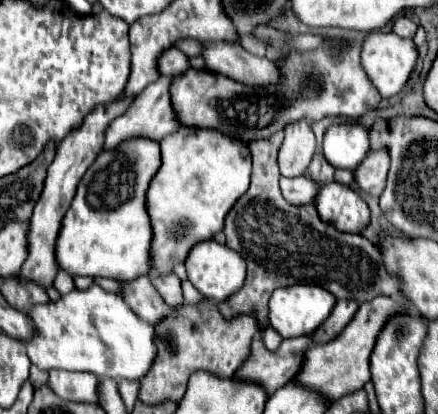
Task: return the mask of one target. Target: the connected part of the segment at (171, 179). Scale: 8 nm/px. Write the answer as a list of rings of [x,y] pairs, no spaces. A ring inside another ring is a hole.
[[[180,128],[176,134],[164,136],[160,140],[160,148],[162,148],[162,168],[150,182],[146,194],[146,206],[154,228],[152,266],[160,274],[168,274],[174,264],[186,260],[194,244],[210,240],[216,232],[224,228],[224,218],[228,210],[248,190],[252,156],[248,140],[230,140],[230,136],[222,136],[222,132],[214,132],[212,128]]]

